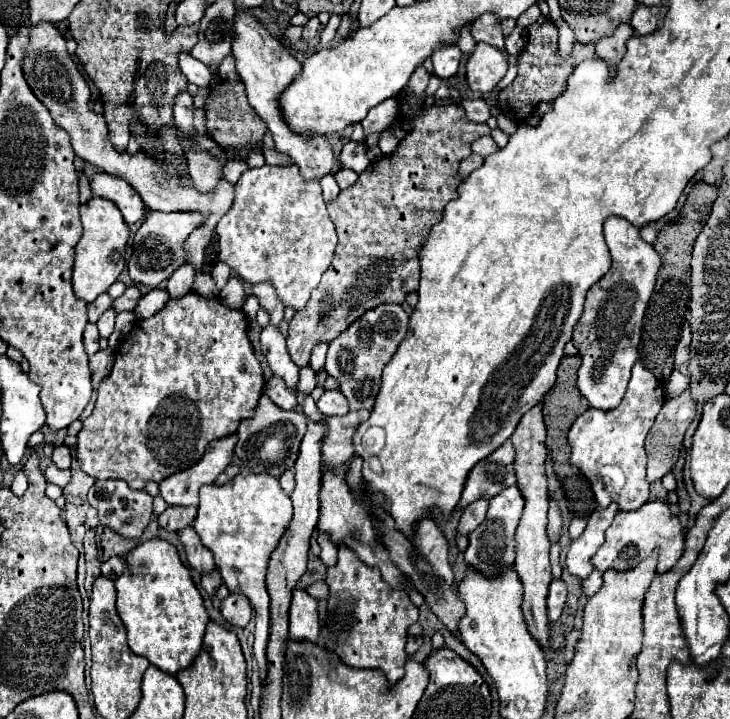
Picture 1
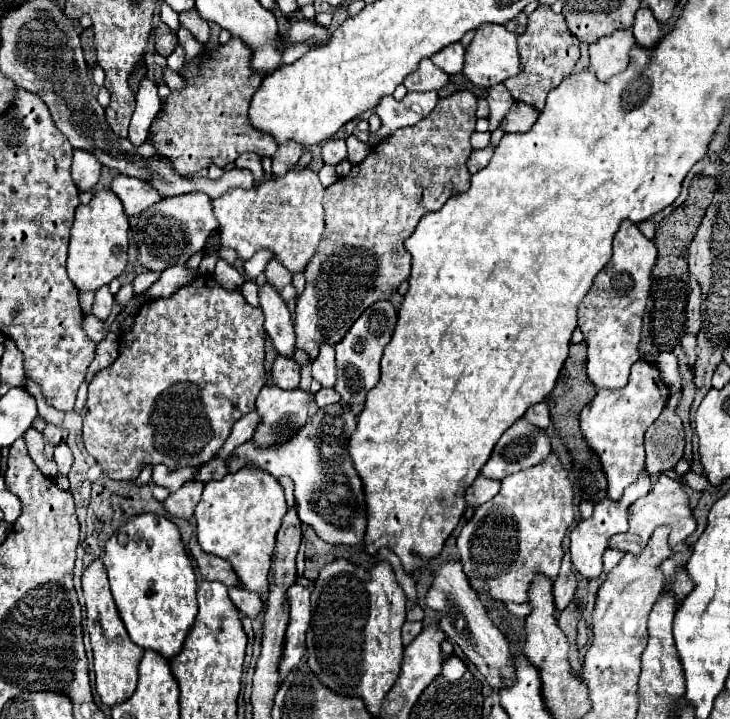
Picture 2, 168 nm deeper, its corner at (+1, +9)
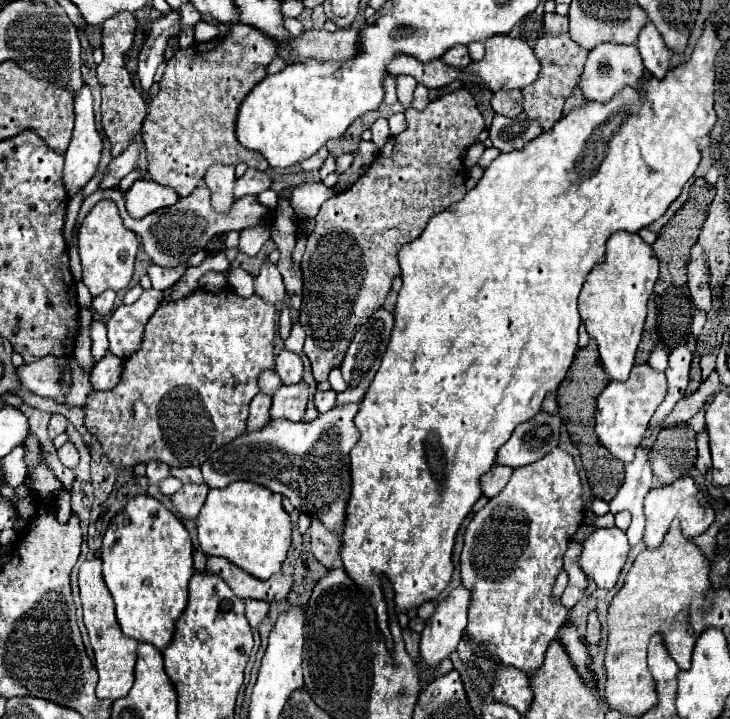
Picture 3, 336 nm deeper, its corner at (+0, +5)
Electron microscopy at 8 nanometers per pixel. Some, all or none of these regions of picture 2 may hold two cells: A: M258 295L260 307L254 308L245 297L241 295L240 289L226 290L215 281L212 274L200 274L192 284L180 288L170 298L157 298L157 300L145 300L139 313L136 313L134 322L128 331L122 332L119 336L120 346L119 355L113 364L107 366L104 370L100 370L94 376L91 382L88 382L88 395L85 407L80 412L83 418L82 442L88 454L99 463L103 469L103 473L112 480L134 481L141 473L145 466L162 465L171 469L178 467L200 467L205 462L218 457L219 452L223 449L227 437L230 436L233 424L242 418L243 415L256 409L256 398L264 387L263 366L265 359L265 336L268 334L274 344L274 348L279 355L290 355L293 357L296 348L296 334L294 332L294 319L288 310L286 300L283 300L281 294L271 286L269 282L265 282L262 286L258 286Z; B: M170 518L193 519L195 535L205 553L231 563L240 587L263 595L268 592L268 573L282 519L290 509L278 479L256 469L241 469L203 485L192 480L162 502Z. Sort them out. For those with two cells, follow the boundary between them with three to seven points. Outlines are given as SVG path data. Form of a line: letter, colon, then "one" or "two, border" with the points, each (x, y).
A: two, border (260, 307), (264, 320), (266, 333)
B: two, border (204, 485), (200, 500), (194, 508), (193, 518)

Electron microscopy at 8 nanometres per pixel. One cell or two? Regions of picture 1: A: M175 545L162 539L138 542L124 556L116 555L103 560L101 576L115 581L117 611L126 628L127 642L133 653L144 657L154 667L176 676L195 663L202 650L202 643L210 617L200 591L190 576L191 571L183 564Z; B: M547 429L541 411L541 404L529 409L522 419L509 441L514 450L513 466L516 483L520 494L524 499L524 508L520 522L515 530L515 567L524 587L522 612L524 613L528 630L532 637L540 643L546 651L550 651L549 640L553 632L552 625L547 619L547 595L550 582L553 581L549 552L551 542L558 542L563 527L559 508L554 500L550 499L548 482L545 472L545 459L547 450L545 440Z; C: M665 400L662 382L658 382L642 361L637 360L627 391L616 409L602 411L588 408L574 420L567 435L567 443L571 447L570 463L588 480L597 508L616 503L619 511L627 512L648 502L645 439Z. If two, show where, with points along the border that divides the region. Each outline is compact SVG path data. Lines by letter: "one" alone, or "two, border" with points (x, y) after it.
A: two, border (123, 556), (126, 563), (115, 582)
B: two, border (550, 499), (548, 501), (546, 523), (547, 539), (550, 542)
C: one

